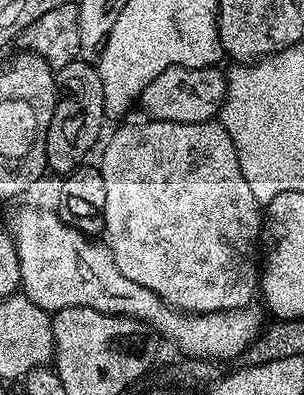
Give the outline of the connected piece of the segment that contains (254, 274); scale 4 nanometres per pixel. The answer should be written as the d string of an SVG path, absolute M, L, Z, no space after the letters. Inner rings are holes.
M170 66L161 72L144 88L137 102L151 118L159 122L139 122L136 126L123 126L107 142L103 150L101 171L105 180L106 199L102 215L106 245L111 248L113 260L117 260L117 268L133 280L133 284L141 284L141 288L149 288L168 306L174 306L180 312L188 314L216 314L226 310L242 310L256 301L257 287L261 282L261 203L253 196L249 183L241 172L241 164L237 160L237 152L233 148L233 140L223 126L222 121L207 122L218 115L223 108L227 95L227 75L222 69L206 66L205 68L185 68Z

